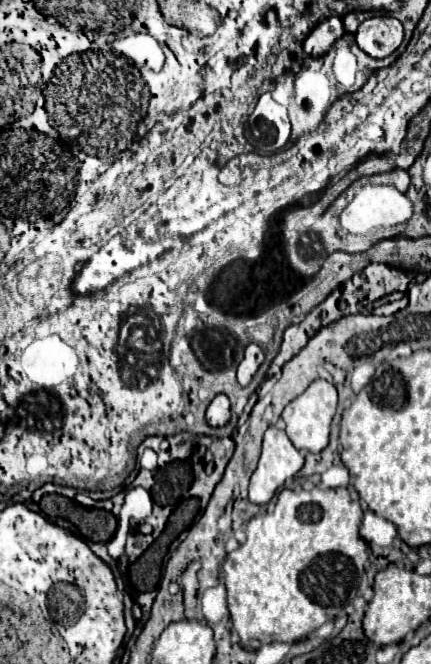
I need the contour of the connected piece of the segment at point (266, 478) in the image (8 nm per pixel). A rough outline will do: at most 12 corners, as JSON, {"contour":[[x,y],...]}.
{"contour":[[286,431],[264,433],[250,477],[250,501],[266,505],[304,455]]}

